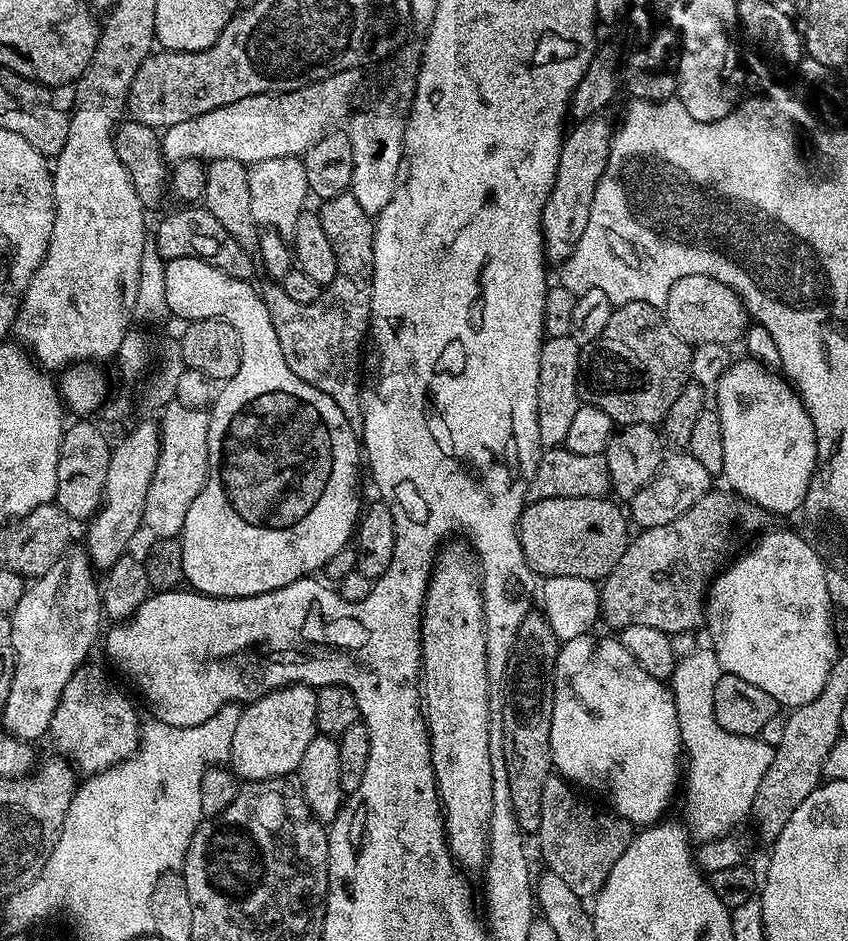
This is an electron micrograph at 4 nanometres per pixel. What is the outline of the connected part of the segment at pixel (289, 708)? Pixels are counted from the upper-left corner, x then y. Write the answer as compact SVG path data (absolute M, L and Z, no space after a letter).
M308 685L279 688L245 705L231 742L228 759L231 771L244 782L293 775L300 767L303 753L318 734L316 718L316 691Z

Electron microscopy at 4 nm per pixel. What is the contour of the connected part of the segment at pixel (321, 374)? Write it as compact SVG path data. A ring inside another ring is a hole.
M351 191L338 194L334 198L323 201L319 205L318 215L322 222L322 230L326 230L326 238L330 238L330 246L334 250L334 258L336 259L336 273L330 283L323 285L320 289L320 296L316 300L306 305L300 305L294 302L288 294L284 292L283 287L276 282L268 282L265 288L262 288L263 295L266 297L266 310L270 310L270 322L274 322L274 334L278 334L278 346L282 346L282 358L286 358L286 366L290 366L290 370L294 370L294 374L298 374L298 378L302 378L302 382L306 382L310 386L314 386L314 390L322 390L322 394L327 394L330 399L338 406L338 410L342 410L342 414L346 414L346 422L350 422L350 426L355 429L361 427L364 415L362 414L362 402L360 401L360 389L362 387L362 364L360 368L360 347L365 347L366 337L370 332L370 321L372 319L372 275L374 274L374 227L373 217L370 217L362 210L362 206L358 206L358 198L352 196Z

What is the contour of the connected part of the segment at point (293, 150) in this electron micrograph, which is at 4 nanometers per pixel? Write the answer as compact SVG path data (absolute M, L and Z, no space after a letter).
M356 70L339 72L330 78L322 78L322 82L302 86L293 92L267 92L250 98L238 98L238 102L215 108L198 118L186 118L186 122L178 122L174 126L163 129L160 136L160 150L164 153L165 161L168 162L184 159L204 162L237 160L245 166L266 162L270 158L303 157L304 152L310 150L310 146L314 146L314 142L321 140L327 132L333 131L332 120L347 121L354 108L352 99L360 88L360 74Z

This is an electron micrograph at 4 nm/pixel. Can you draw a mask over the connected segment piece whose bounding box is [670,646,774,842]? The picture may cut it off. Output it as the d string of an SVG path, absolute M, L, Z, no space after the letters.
M711 647L696 648L679 657L672 672L670 687L678 714L680 743L686 753L688 820L686 827L696 842L718 839L733 831L735 824L749 819L756 800L758 782L770 770L773 745L754 736L730 734L718 726L714 714L714 686L722 669Z

